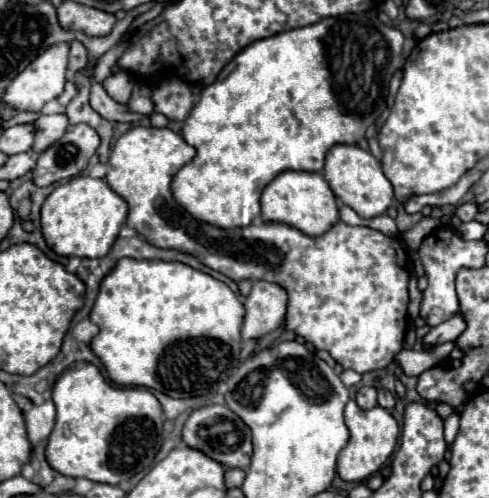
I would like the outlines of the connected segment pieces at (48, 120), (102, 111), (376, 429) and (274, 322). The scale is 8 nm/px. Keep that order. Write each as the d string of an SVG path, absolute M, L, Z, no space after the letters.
M54 114L54 116L40 116L32 122L34 128L34 144L32 152L40 154L44 152L50 144L60 140L68 128L68 118L66 114Z
M94 82L94 84L90 86L90 106L92 106L100 116L104 116L104 118L108 118L108 120L112 120L112 122L132 122L132 120L136 120L136 114L130 114L130 112L126 110L126 104L114 102L114 100L106 94L104 86L98 84L98 82Z
M350 400L346 404L346 426L350 430L350 440L348 444L342 448L342 452L338 454L338 476L346 482L358 482L358 480L366 480L370 478L394 452L396 440L398 440L398 422L394 420L394 416L382 408L382 406L374 406L370 410L362 410L358 408L358 404L354 400Z
M258 280L246 300L246 316L242 324L242 338L260 338L276 330L286 314L286 290L278 284Z

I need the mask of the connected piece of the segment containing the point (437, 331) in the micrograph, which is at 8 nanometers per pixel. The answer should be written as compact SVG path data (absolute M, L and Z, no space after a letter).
M458 312L454 316L450 316L446 322L434 326L428 336L424 338L424 348L432 348L436 344L444 344L444 342L450 342L450 340L456 340L462 332L466 330L466 320L464 316Z

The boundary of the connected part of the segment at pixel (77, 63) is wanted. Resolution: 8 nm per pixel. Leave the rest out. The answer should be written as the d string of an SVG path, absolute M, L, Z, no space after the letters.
M74 40L70 42L70 54L68 54L68 70L80 72L88 64L88 50L82 42Z

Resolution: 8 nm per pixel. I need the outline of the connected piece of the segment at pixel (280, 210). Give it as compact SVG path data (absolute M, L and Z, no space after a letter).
M286 170L278 174L262 192L260 196L262 206L262 220L266 222L280 222L300 230L306 236L320 236L332 224L338 222L338 206L336 198L330 192L324 176L318 172L294 172Z

